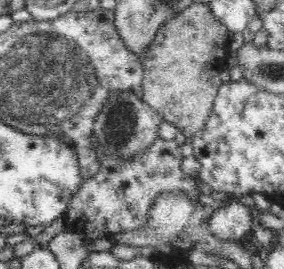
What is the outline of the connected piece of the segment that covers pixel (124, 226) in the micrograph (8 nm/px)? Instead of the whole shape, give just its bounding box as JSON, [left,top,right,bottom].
[65,139,198,239]

